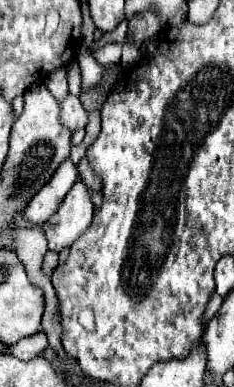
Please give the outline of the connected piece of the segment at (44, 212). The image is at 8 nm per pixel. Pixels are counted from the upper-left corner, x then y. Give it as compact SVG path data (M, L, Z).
M66 159L58 167L58 171L54 171L52 179L46 185L42 185L34 199L30 199L30 205L26 205L24 211L24 219L34 225L46 223L58 211L60 203L64 201L66 193L72 189L76 179L78 179L76 165L70 159Z

